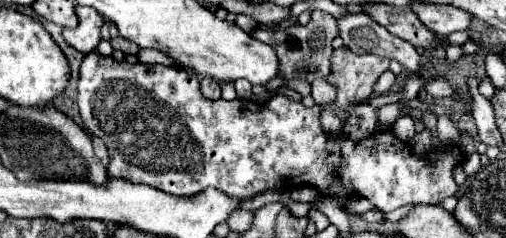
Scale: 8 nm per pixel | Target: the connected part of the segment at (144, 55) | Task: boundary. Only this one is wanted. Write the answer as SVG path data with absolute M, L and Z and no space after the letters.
M140 49L136 57L138 57L140 63L164 63L164 65L174 65L164 53L158 53L158 51L152 51L152 49Z

